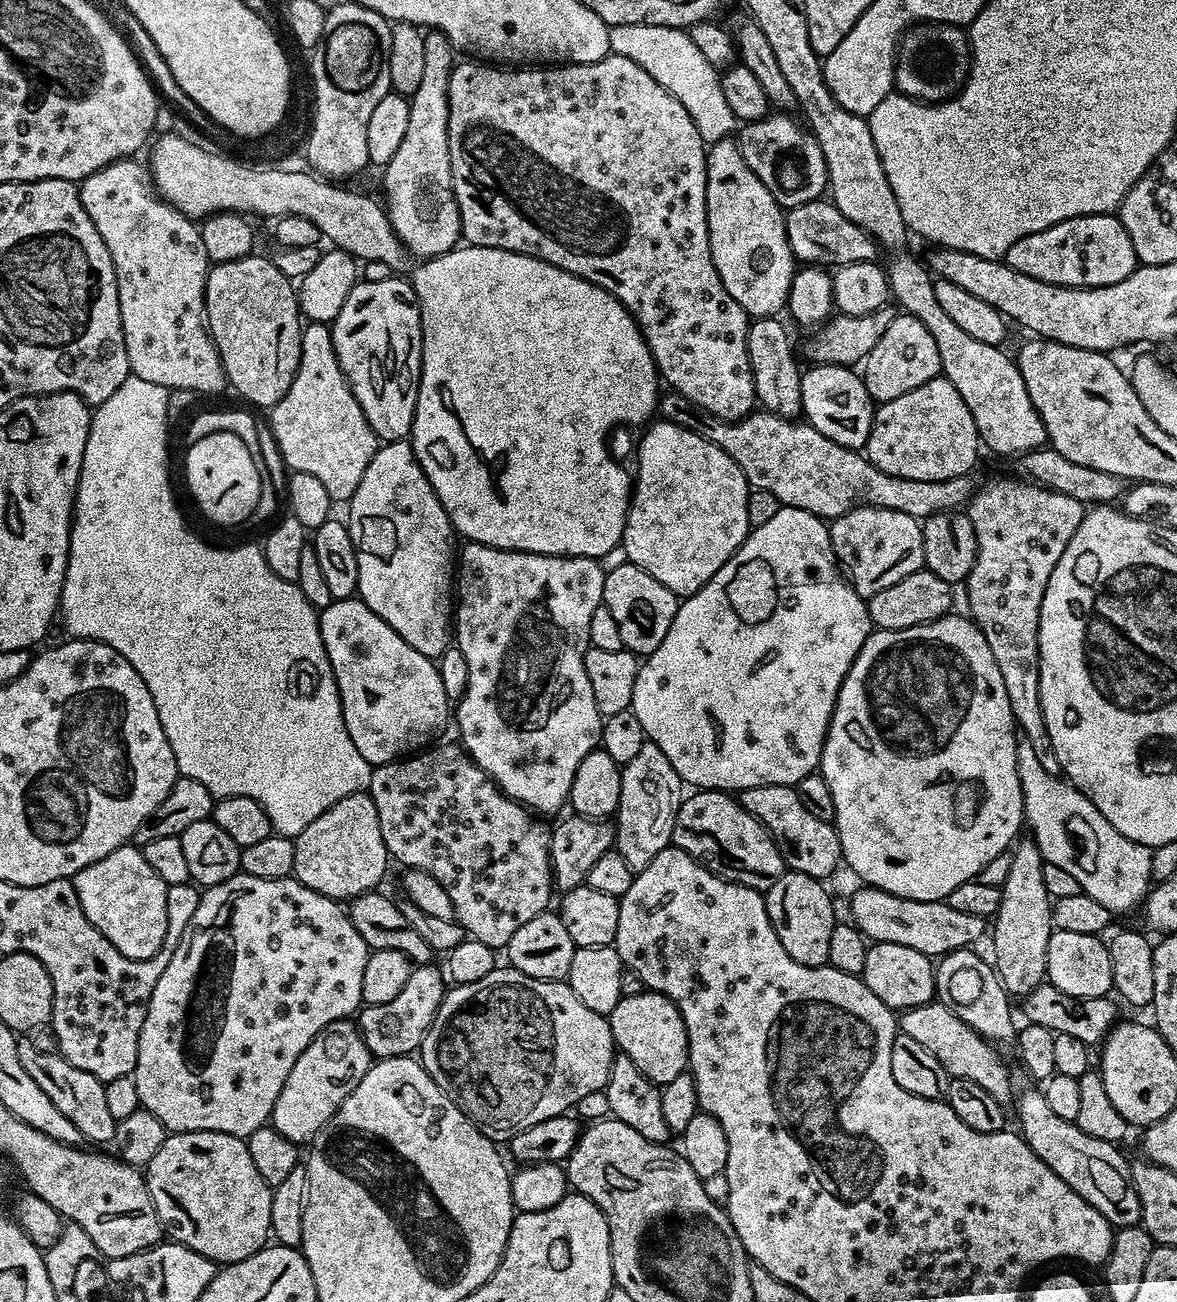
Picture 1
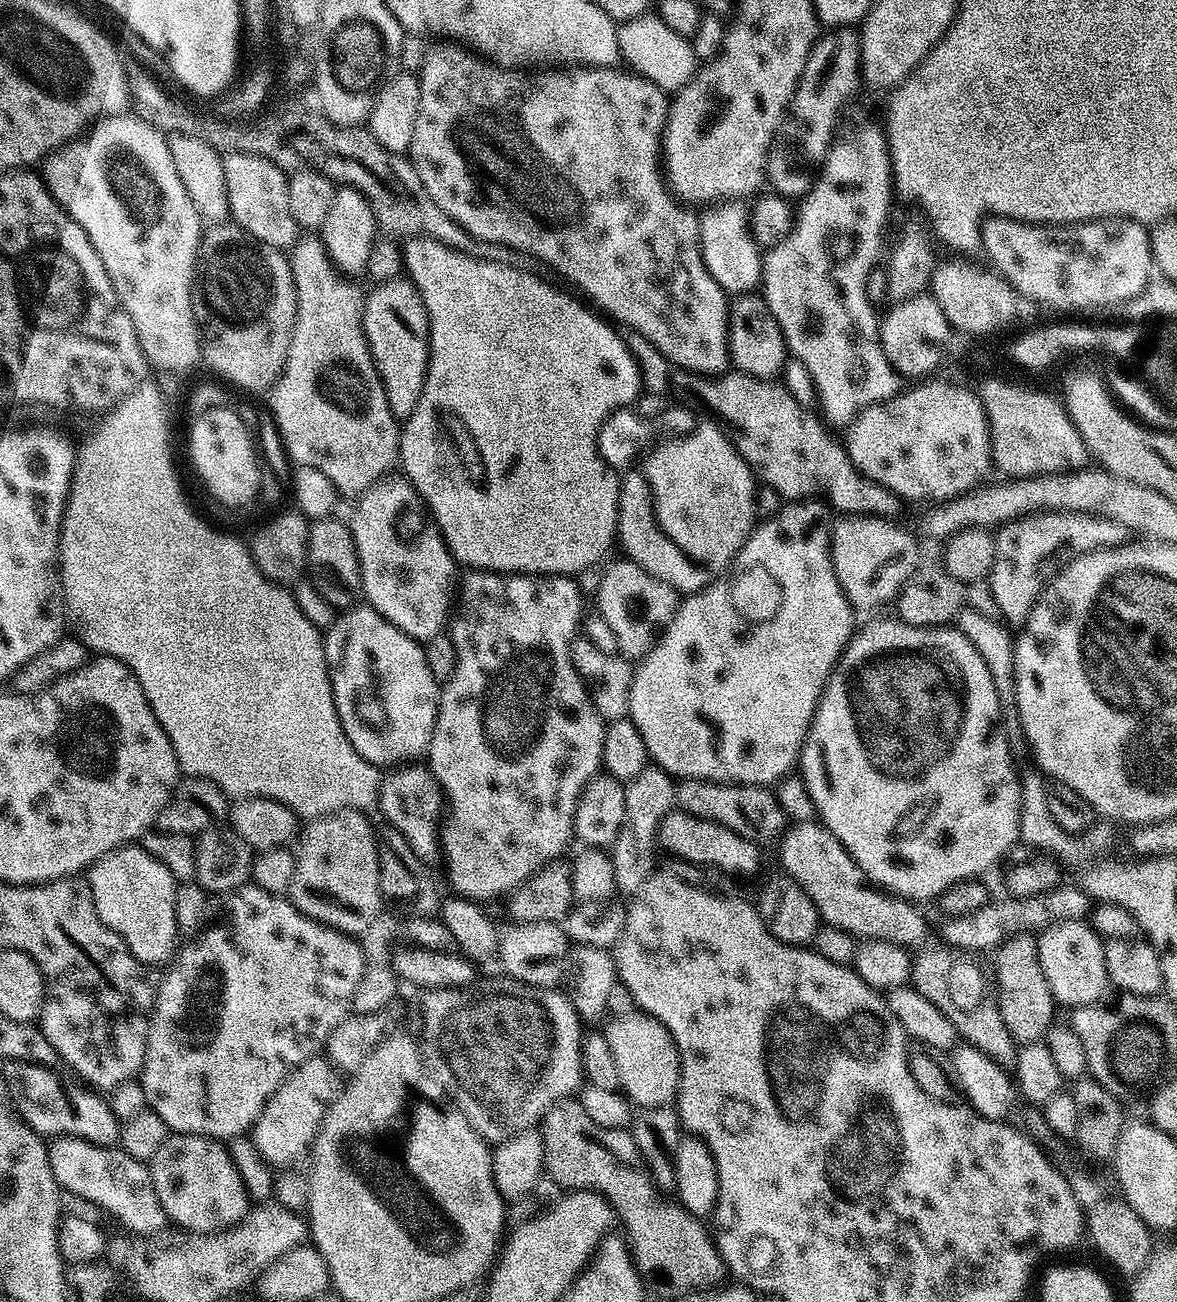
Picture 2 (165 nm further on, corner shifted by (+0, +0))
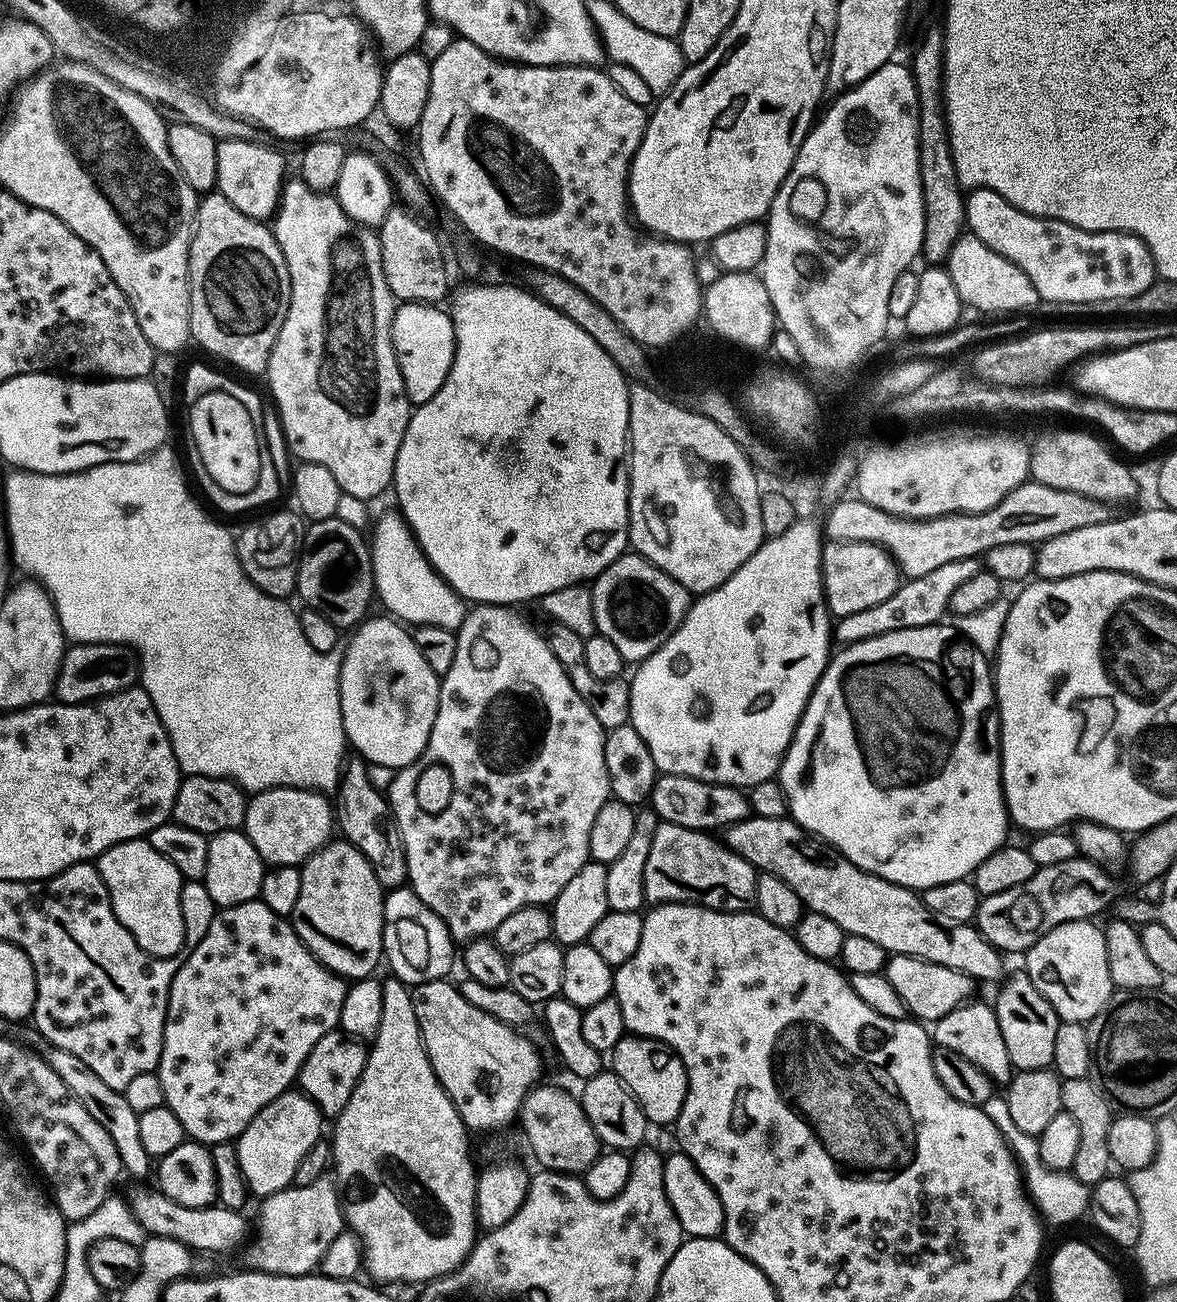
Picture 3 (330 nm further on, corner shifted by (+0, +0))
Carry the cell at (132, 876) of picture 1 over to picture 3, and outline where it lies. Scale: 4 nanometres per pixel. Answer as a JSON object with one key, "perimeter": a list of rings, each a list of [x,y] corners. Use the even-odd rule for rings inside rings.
{"perimeter":[[[147,839],[127,840],[118,846],[110,846],[95,861],[96,869],[100,871],[102,882],[110,894],[110,902],[118,922],[130,930],[134,942],[142,946],[151,956],[180,956],[184,947],[184,919],[180,905],[180,890],[182,877],[178,870],[174,870],[174,862],[162,858],[154,846],[148,844]]]}

